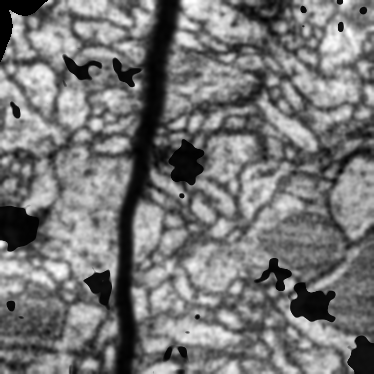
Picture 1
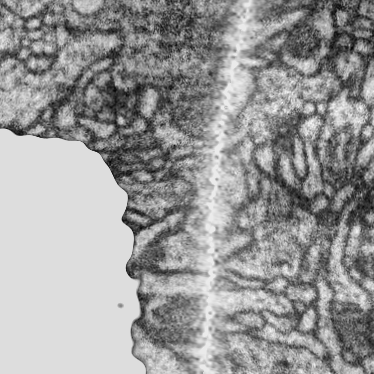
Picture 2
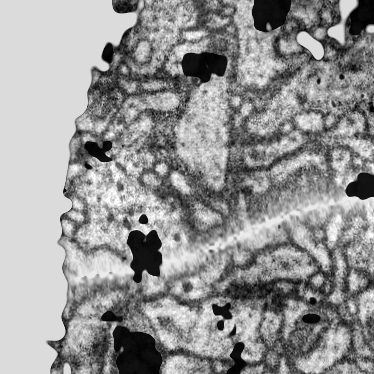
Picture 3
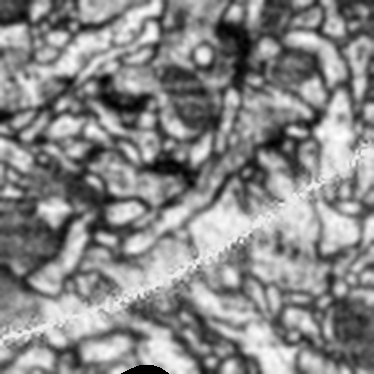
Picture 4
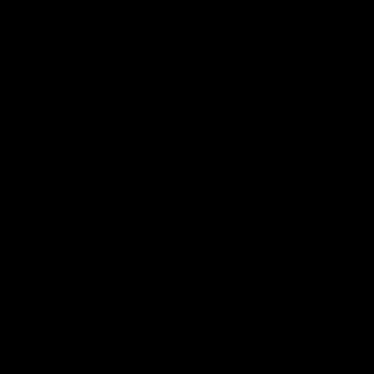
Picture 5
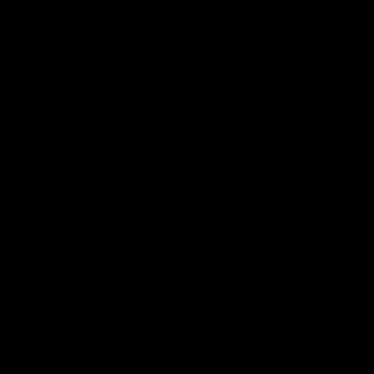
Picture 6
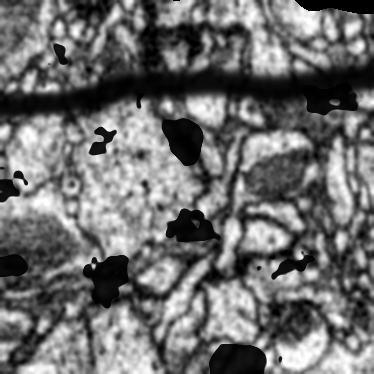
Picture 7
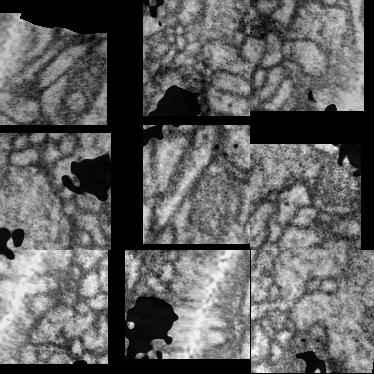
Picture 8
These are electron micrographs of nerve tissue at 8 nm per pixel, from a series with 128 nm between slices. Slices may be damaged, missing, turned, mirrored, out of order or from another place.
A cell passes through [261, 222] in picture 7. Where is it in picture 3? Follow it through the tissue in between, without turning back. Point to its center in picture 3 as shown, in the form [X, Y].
[286, 262]

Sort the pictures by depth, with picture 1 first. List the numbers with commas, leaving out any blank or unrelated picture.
1, 4, 2, 8, 3, 7

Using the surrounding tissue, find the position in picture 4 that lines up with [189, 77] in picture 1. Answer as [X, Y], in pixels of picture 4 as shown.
[160, 81]

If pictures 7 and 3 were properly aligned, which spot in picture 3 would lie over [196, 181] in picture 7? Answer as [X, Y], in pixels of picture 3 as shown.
[190, 211]

